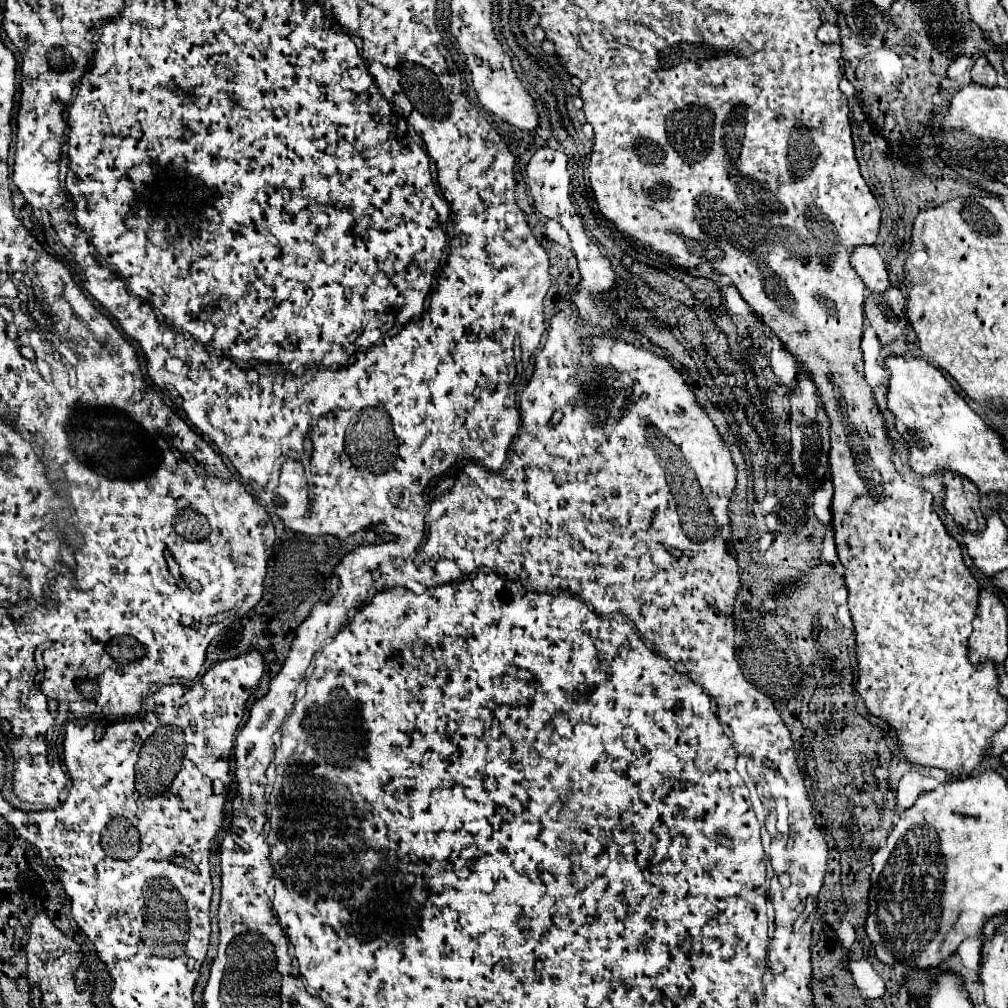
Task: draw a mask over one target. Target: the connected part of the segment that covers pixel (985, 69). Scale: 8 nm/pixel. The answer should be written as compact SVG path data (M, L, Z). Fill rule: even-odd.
M985 56L977 58L977 62L971 70L971 78L975 84L981 84L981 86L997 86L997 72Z

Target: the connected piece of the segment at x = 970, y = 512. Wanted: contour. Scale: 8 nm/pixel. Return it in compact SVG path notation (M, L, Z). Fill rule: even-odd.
M941 472L941 474L943 474L943 484L945 484L945 508L955 518L955 522L959 522L963 528L971 532L985 530L985 518L979 510L979 490L975 488L975 484L971 484L971 480L967 478L961 478L957 472Z

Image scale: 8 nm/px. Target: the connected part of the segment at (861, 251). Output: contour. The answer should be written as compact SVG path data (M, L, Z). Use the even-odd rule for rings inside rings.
M861 246L851 254L851 266L857 270L857 274L863 278L865 286L881 294L891 286L889 270L881 258L881 254L873 246Z

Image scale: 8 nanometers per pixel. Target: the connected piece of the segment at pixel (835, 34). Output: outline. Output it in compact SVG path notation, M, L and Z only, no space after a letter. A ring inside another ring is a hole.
M825 22L825 24L819 28L817 38L819 38L821 42L825 42L825 44L837 44L837 42L839 42L839 28L837 28L835 24Z

